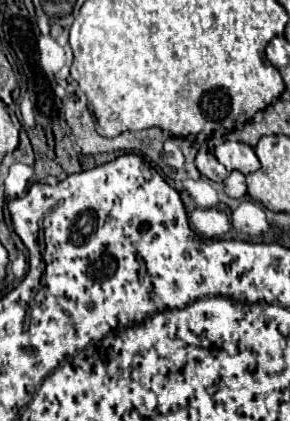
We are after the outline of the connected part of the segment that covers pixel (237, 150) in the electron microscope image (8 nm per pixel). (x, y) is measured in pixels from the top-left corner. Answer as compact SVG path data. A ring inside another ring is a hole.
M224 142L224 144L216 146L214 154L220 160L220 164L226 166L228 172L238 170L244 176L248 176L260 168L260 160L258 160L254 148L244 142Z

